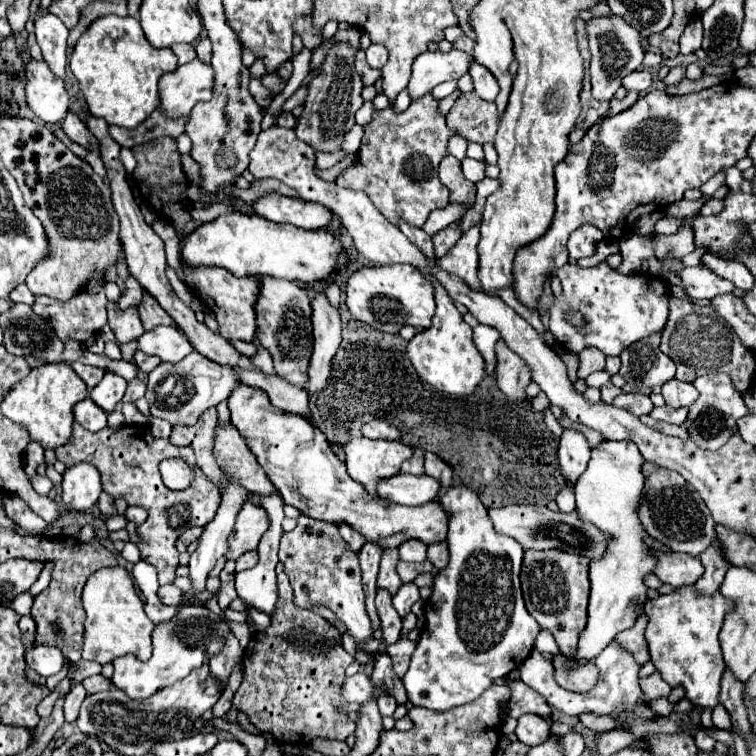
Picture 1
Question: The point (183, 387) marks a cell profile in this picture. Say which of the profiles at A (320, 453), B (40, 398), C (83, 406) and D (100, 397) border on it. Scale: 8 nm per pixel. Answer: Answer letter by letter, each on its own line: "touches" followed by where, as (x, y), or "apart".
A: touches (231, 392)
B: apart
C: apart
D: apart

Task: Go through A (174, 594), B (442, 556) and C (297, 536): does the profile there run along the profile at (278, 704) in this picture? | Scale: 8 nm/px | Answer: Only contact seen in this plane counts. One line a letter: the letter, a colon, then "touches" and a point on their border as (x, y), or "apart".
A: apart
B: apart
C: touches (293, 593)

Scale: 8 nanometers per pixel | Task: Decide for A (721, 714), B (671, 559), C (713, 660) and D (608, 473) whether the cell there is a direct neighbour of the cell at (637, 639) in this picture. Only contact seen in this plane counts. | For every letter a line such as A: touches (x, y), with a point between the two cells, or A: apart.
A: apart
B: apart
C: touches (645, 638)
D: touches (626, 629)

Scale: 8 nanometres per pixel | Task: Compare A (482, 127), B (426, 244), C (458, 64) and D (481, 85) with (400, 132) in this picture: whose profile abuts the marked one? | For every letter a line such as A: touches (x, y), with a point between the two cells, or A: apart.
A: touches (450, 125)
B: touches (409, 223)
C: touches (421, 96)
D: apart

